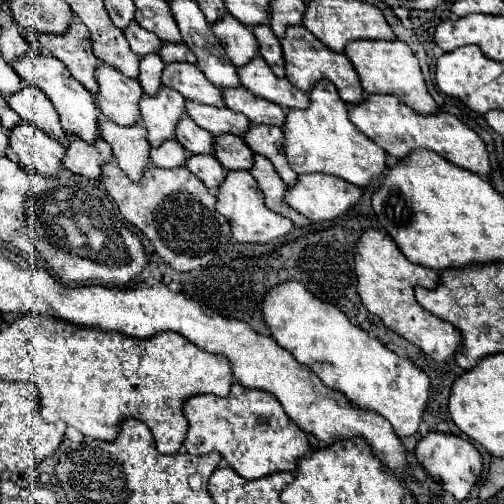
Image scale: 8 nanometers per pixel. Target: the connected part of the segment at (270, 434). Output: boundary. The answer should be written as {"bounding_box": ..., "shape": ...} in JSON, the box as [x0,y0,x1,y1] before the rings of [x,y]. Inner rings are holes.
{"bounding_box":[182,382,310,480],"shape":[[[238,382],[232,384],[232,390],[226,398],[220,398],[214,394],[198,394],[198,396],[188,398],[182,406],[182,412],[190,426],[186,440],[184,440],[186,452],[188,454],[208,454],[216,450],[246,480],[258,480],[274,472],[292,472],[296,470],[298,458],[302,458],[310,448],[308,436],[286,416],[282,404],[272,394],[264,390],[246,390]]]}

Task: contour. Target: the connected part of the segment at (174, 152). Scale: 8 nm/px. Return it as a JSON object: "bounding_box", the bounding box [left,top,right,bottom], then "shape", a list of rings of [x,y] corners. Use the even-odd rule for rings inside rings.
{"bounding_box":[150,138,188,168],"shape":[[[168,138],[168,140],[164,140],[164,144],[160,144],[158,148],[150,150],[150,160],[158,168],[184,166],[186,156],[188,154],[184,152],[184,148],[180,148],[180,144],[174,138]]]}

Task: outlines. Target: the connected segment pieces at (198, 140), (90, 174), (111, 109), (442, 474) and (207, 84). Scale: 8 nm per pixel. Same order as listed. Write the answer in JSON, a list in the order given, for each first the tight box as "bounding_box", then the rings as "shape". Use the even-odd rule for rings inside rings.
[{"bounding_box":[174,114,212,154],"shape":[[[188,114],[180,118],[174,136],[190,154],[212,154],[212,134],[196,128],[196,122],[192,122]]]},{"bounding_box":[62,134,114,178],"shape":[[[68,134],[68,140],[70,144],[66,146],[62,164],[72,174],[80,174],[86,178],[100,178],[100,164],[114,160],[112,150],[102,138],[96,138],[92,144],[88,144],[78,136]]]},{"bounding_box":[94,62,144,126],"shape":[[[104,62],[96,64],[94,74],[96,74],[96,84],[98,84],[94,102],[100,108],[100,112],[108,120],[120,126],[130,126],[130,124],[140,122],[138,102],[144,92],[138,80],[124,76],[120,70]]]},{"bounding_box":[414,432,482,500],"shape":[[[428,432],[424,438],[418,440],[414,454],[420,462],[420,466],[426,470],[426,474],[448,494],[452,494],[456,500],[464,500],[472,486],[482,476],[482,456],[480,452],[464,438],[444,432]]]},{"bounding_box":[162,64,224,106],"shape":[[[166,64],[162,70],[162,84],[178,90],[188,100],[224,106],[220,88],[214,88],[214,84],[204,76],[204,72],[200,72],[200,68],[196,68],[196,64]]]}]

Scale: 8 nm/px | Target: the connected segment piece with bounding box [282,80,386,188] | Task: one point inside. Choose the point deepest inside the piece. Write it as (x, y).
(320, 138)

